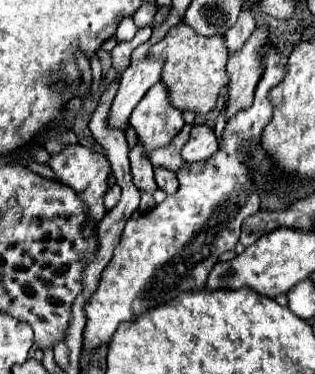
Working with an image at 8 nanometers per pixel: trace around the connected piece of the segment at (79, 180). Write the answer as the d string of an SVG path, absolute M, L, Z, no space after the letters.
M72 144L72 146L66 146L60 154L52 156L48 166L54 170L56 178L58 178L62 184L66 184L66 186L70 186L70 188L76 190L78 198L86 204L90 216L92 216L96 222L100 222L100 220L104 218L104 214L106 214L106 208L104 208L104 204L102 204L102 198L104 198L104 192L108 190L108 184L106 184L106 178L108 178L108 174L110 174L110 164L108 164L108 160L106 160L102 154L98 154L98 152L94 152L94 150L86 148L86 146Z

